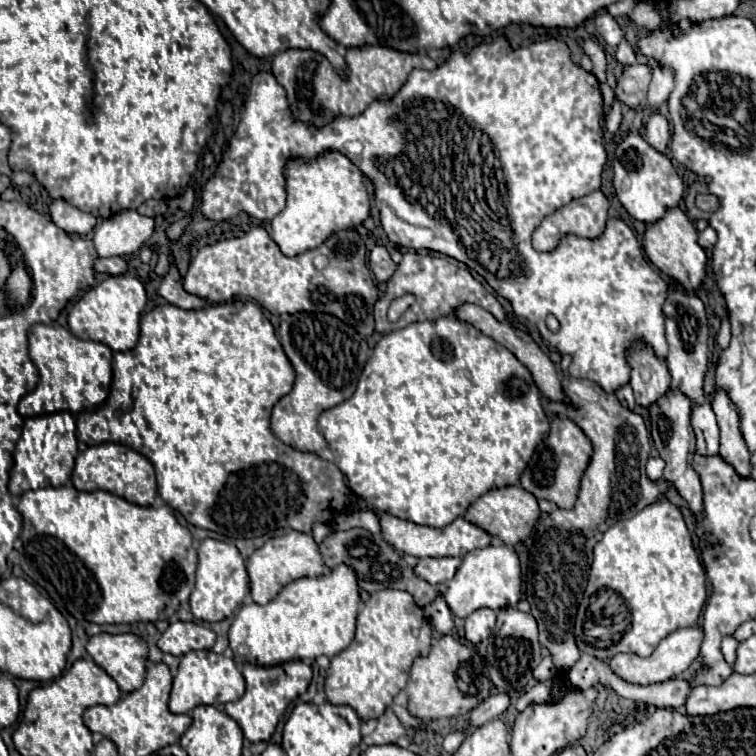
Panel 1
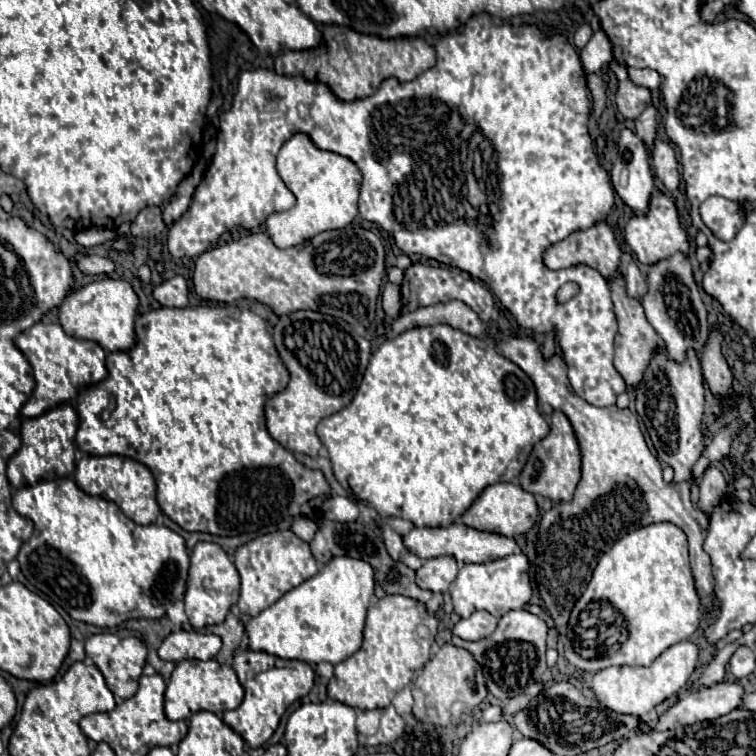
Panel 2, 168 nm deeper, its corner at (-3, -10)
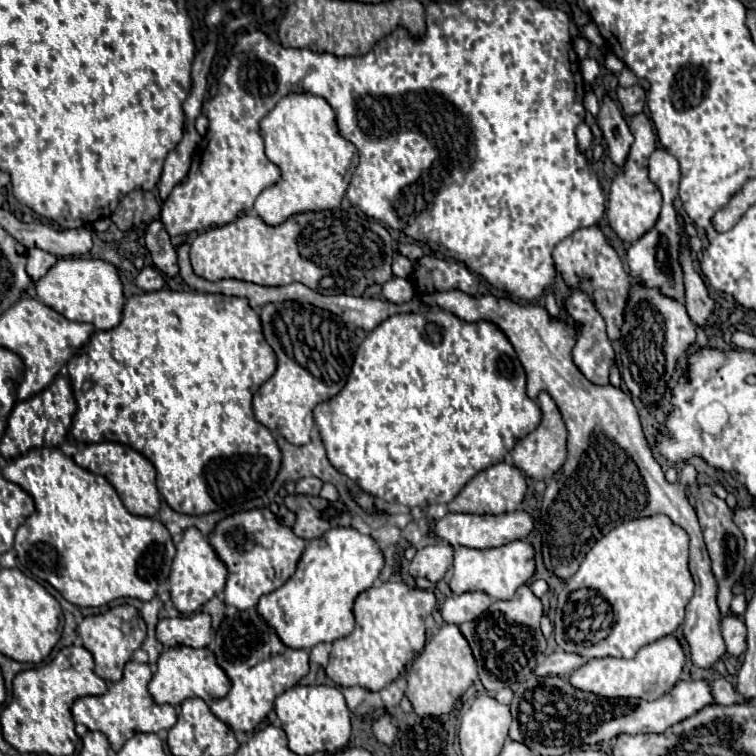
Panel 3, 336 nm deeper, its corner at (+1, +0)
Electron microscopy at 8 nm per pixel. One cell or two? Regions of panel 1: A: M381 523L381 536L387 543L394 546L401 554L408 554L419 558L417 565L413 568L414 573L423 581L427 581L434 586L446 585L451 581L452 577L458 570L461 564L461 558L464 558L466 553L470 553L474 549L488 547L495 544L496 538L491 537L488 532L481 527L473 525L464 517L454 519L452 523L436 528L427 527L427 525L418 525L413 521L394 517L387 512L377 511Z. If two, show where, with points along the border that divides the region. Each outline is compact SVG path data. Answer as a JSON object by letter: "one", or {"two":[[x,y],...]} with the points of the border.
{"A":{"two":[[419,558],[424,556],[455,556],[460,558]]}}

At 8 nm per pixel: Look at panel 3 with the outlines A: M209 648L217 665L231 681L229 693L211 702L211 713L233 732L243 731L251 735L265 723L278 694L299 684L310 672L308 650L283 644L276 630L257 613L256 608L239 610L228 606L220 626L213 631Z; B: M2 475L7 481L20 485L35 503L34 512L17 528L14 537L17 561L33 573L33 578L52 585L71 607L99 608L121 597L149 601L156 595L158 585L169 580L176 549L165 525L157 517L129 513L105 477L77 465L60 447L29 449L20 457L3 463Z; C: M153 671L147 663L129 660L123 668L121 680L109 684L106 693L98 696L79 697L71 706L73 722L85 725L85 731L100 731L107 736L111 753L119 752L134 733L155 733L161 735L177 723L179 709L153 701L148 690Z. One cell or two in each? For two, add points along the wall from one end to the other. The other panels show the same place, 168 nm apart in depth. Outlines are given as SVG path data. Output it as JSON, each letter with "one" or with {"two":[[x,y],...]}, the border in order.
{"A":"one","B":"one","C":"one"}

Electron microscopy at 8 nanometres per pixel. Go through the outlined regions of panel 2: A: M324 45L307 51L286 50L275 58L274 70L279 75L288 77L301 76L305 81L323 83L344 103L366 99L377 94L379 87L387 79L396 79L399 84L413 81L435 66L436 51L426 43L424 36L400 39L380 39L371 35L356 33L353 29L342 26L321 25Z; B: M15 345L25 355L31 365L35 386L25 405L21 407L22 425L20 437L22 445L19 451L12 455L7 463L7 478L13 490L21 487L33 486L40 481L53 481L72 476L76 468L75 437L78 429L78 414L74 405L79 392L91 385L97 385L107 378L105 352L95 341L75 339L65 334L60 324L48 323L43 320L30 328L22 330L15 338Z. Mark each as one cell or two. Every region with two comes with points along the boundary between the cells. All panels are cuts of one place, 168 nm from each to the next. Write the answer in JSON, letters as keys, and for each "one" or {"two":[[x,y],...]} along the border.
{"A":"one","B":{"two":[[72,403],[64,402],[42,414],[23,419]]}}

